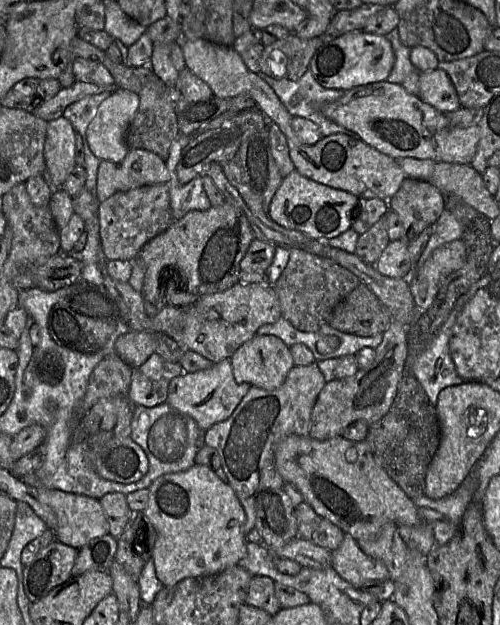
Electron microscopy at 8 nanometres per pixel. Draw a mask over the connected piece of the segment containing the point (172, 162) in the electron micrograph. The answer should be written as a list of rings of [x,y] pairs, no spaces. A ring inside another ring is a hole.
[[[175,139],[169,149],[166,160],[169,171],[167,183],[170,195],[170,207],[174,220],[180,219],[190,211],[205,211],[211,207],[210,201],[202,184],[202,177],[197,177],[187,184],[180,184],[176,174],[183,147],[179,140]]]

